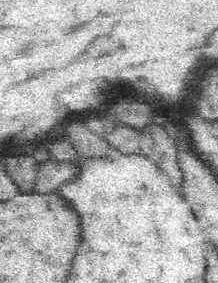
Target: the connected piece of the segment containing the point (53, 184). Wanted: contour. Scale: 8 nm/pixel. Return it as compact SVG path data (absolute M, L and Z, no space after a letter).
M44 161L37 165L36 177L32 186L34 193L59 193L59 185L71 180L77 173L72 173L73 163L69 161Z

